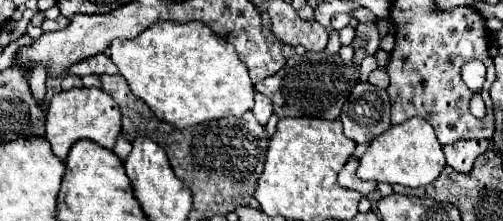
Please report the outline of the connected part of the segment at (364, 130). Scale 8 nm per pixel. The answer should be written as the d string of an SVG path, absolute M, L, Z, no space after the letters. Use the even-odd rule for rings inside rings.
M358 82L342 106L340 120L348 138L358 144L370 144L392 126L388 92L370 82Z

